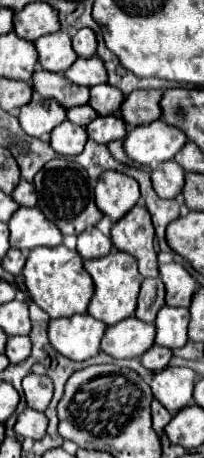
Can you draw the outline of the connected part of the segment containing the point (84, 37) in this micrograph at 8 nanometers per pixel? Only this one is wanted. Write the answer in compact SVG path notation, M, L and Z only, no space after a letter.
M80 29L72 37L72 47L78 57L92 57L96 53L96 35L92 29Z

